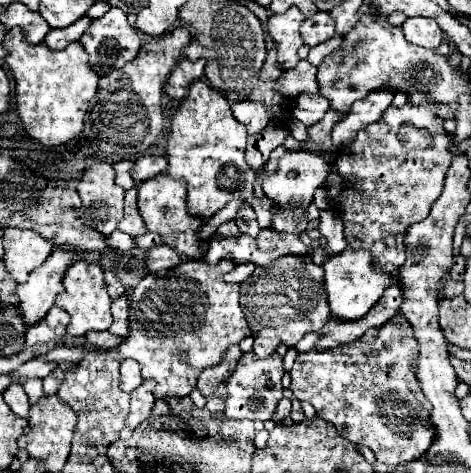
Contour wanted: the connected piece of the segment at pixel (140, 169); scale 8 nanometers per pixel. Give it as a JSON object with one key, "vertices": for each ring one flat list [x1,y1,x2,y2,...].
{"vertices":[[139,156,131,168,131,176,139,184,139,182,153,178,165,170,167,170,167,158,165,156]]}

